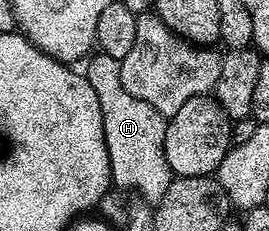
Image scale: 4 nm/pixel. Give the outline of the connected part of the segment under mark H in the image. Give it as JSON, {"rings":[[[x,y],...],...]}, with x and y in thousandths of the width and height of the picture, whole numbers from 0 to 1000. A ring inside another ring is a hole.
{"rings":[[[361,225],[323,273],[312,329],[335,351],[379,476],[383,584],[409,680],[416,788],[435,814],[513,835],[532,874],[576,887],[647,771],[613,671],[621,519],[565,455],[468,403],[450,368],[442,255]]]}

